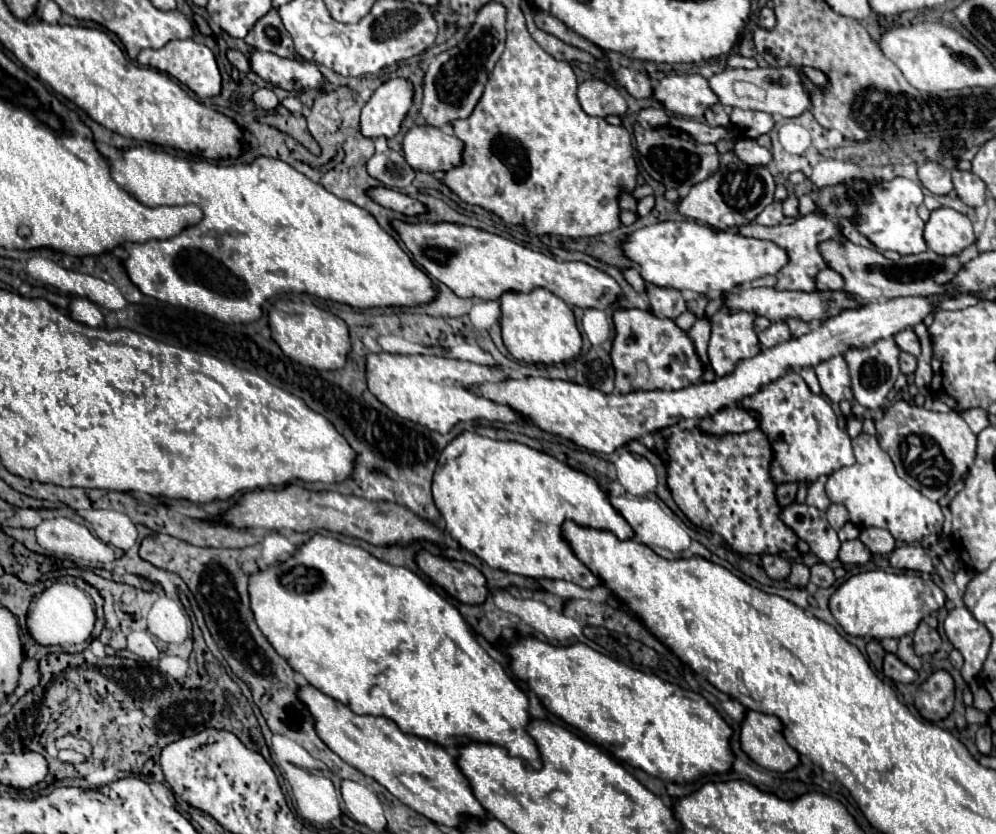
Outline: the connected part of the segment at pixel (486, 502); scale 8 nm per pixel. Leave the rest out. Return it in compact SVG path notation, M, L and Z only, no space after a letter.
M462 431L454 437L446 449L440 453L438 467L432 477L432 497L442 513L446 523L446 531L470 553L486 561L494 569L502 569L508 573L524 575L524 577L546 577L546 579L564 579L572 581L584 589L592 589L600 585L598 577L590 569L586 569L580 559L572 553L570 545L560 535L560 525L566 519L576 521L578 525L592 529L614 531L618 539L632 539L634 531L626 523L626 519L610 505L606 491L600 485L580 473L560 463L558 459L530 449L522 443L514 441L494 441L490 437L482 437L478 433Z

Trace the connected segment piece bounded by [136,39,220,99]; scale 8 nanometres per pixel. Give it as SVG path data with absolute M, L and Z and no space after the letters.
M194 39L170 41L162 49L142 49L136 61L172 75L174 79L178 79L180 83L190 87L200 99L214 97L220 93L220 71L216 65L216 57L204 43L196 43Z

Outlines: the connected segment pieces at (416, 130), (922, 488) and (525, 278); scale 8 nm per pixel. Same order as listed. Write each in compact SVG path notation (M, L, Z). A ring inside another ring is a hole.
M420 125L412 127L404 135L402 149L412 169L424 173L436 173L438 169L450 171L462 165L464 143L458 137L448 135L438 127Z
M900 399L900 401L894 401L886 409L884 417L876 421L876 431L878 431L876 437L878 437L880 447L898 461L902 461L902 447L890 447L890 435L896 437L898 443L904 441L908 435L918 435L922 439L922 453L916 459L916 469L910 471L912 475L906 471L906 475L902 479L908 481L914 489L918 489L922 495L926 495L932 501L938 501L940 497L944 497L948 493L948 489L952 485L956 485L960 481L960 477L968 471L968 467L974 463L976 435L970 431L968 423L956 411L936 413L936 411L928 411L924 407L910 405L904 399Z
M394 221L402 243L432 279L448 285L458 297L478 297L498 301L508 291L530 293L536 287L544 287L558 295L568 305L606 309L620 297L620 285L604 271L582 261L556 261L544 253L530 251L510 239L492 235L474 227L454 223L402 223Z

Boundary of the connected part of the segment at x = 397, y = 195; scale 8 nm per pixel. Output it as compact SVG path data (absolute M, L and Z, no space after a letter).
M384 185L370 187L370 189L366 191L366 195L368 195L374 203L378 203L378 205L382 205L382 207L388 207L388 209L392 209L392 211L398 211L398 213L402 213L402 215L406 215L406 217L416 217L416 215L428 211L426 205L422 205L420 201L416 201L416 199L412 199L412 197L400 193L400 191L388 189L388 187L384 187Z

